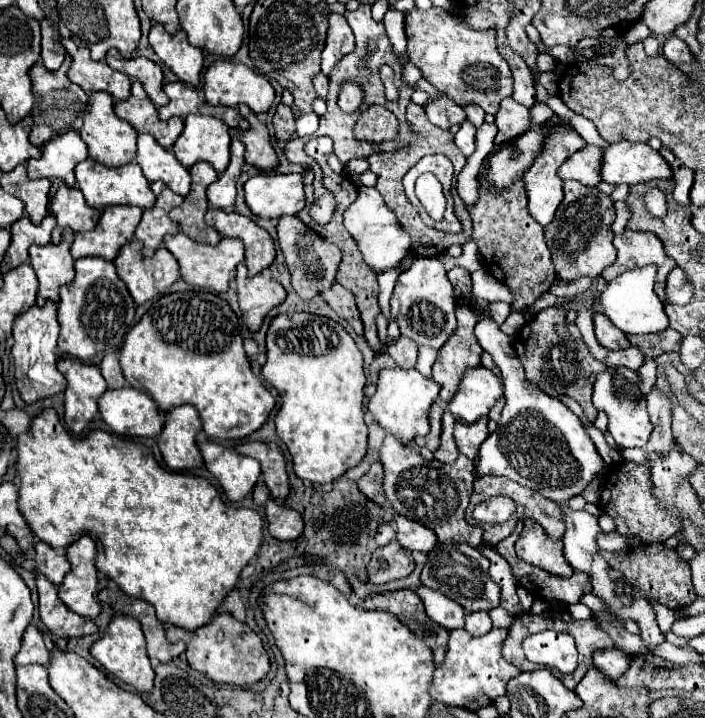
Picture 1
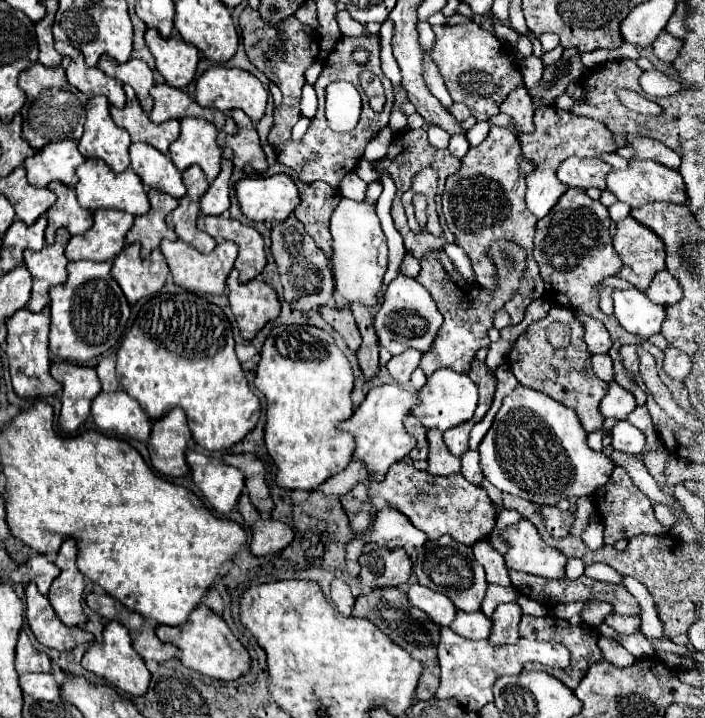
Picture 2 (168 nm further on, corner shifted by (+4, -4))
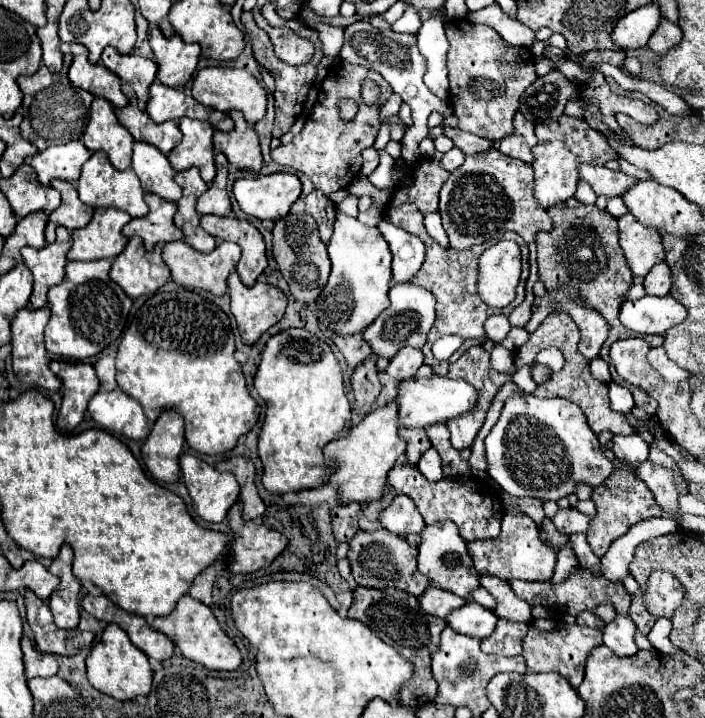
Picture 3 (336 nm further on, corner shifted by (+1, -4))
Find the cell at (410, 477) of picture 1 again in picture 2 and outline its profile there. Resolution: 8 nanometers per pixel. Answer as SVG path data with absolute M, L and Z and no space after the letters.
M397 461L389 467L383 481L369 481L369 495L383 497L389 507L407 515L417 529L429 535L429 539L447 533L453 535L459 543L475 545L477 541L487 539L495 525L495 511L489 495L483 487L471 485L461 473L453 473L449 477L433 477L427 471L417 471L407 461Z

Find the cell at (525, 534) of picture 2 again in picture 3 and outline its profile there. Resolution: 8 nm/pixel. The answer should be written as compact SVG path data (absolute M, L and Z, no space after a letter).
M506 513L502 519L502 533L496 539L470 541L466 543L466 547L478 575L484 575L488 571L490 575L500 577L502 581L512 581L512 579L548 581L556 565L556 553L538 539L538 529L534 521L526 515Z

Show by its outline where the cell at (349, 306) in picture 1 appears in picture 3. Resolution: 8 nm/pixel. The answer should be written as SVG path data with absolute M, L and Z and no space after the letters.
M334 335L334 345L340 349L340 353L346 357L346 365L348 369L356 369L358 365L362 365L370 355L372 349L370 345L364 341L362 335Z

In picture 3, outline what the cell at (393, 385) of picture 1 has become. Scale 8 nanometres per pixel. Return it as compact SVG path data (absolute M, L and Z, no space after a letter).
M388 403L364 415L364 419L342 439L330 441L324 447L326 463L336 463L328 479L338 489L338 503L372 503L380 501L386 489L388 471L396 465L398 457L406 451L406 441L398 437L398 405Z

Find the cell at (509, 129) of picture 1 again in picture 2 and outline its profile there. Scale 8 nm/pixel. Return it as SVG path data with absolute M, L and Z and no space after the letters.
M493 125L487 139L479 147L471 147L469 153L461 159L461 169L447 177L445 191L441 197L447 227L455 233L457 245L469 255L477 283L483 289L493 289L493 285L497 285L497 267L487 257L487 251L491 249L493 241L507 239L525 249L527 269L513 297L503 305L503 309L511 317L511 325L521 323L527 305L543 297L545 293L539 267L533 259L533 235L537 217L533 217L525 207L525 177L529 171L531 167L525 167L517 135L507 127Z

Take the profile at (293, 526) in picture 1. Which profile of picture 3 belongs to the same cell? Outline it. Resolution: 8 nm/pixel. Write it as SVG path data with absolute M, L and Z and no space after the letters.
M236 501L228 511L228 525L234 531L228 569L232 573L254 573L266 569L288 545L288 539L266 525L242 519L242 505Z

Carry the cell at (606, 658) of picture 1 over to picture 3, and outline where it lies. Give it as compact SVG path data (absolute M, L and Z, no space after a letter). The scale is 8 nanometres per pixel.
M616 615L616 619L604 627L604 643L616 655L628 657L636 653L634 633L636 633L636 625L630 619L630 615Z

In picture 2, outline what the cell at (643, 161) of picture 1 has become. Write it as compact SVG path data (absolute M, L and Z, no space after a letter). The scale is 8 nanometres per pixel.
M629 159L627 169L613 169L607 175L607 191L611 191L619 201L629 203L633 209L653 201L685 203L685 185L679 171L673 171L651 159Z

